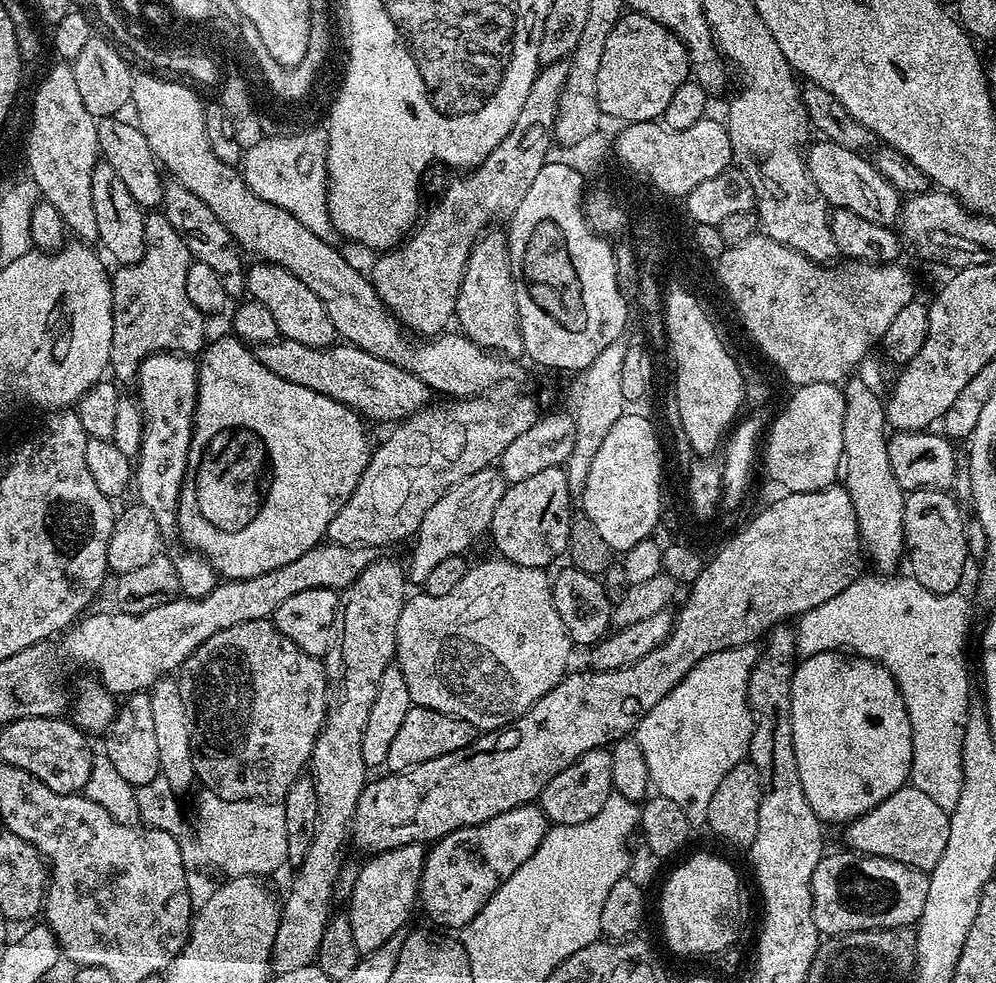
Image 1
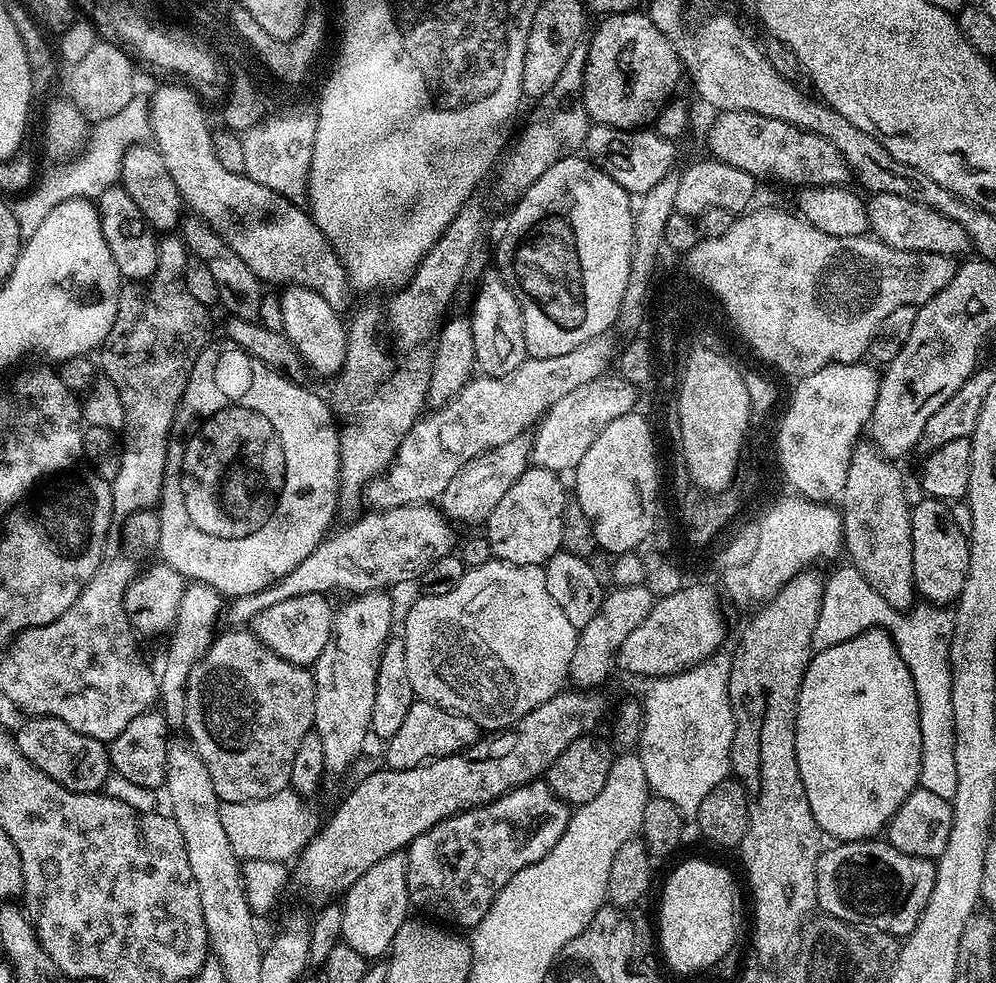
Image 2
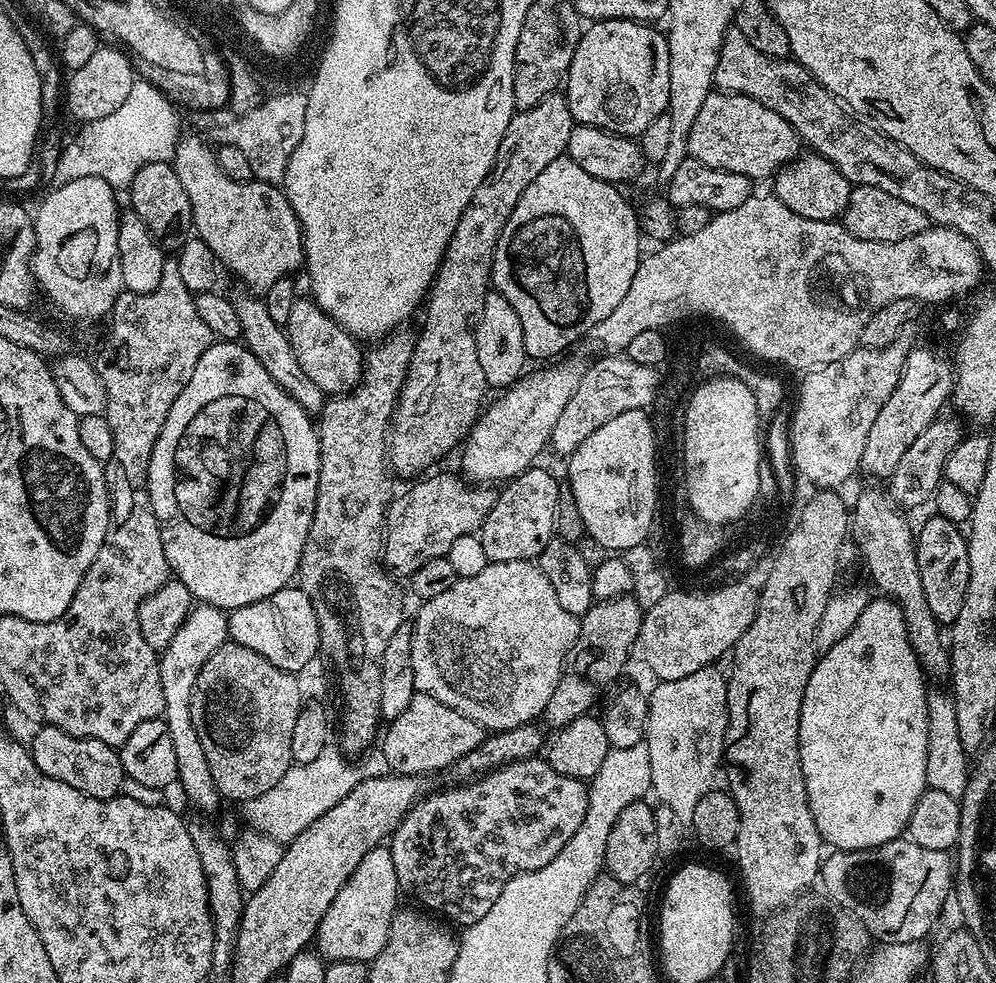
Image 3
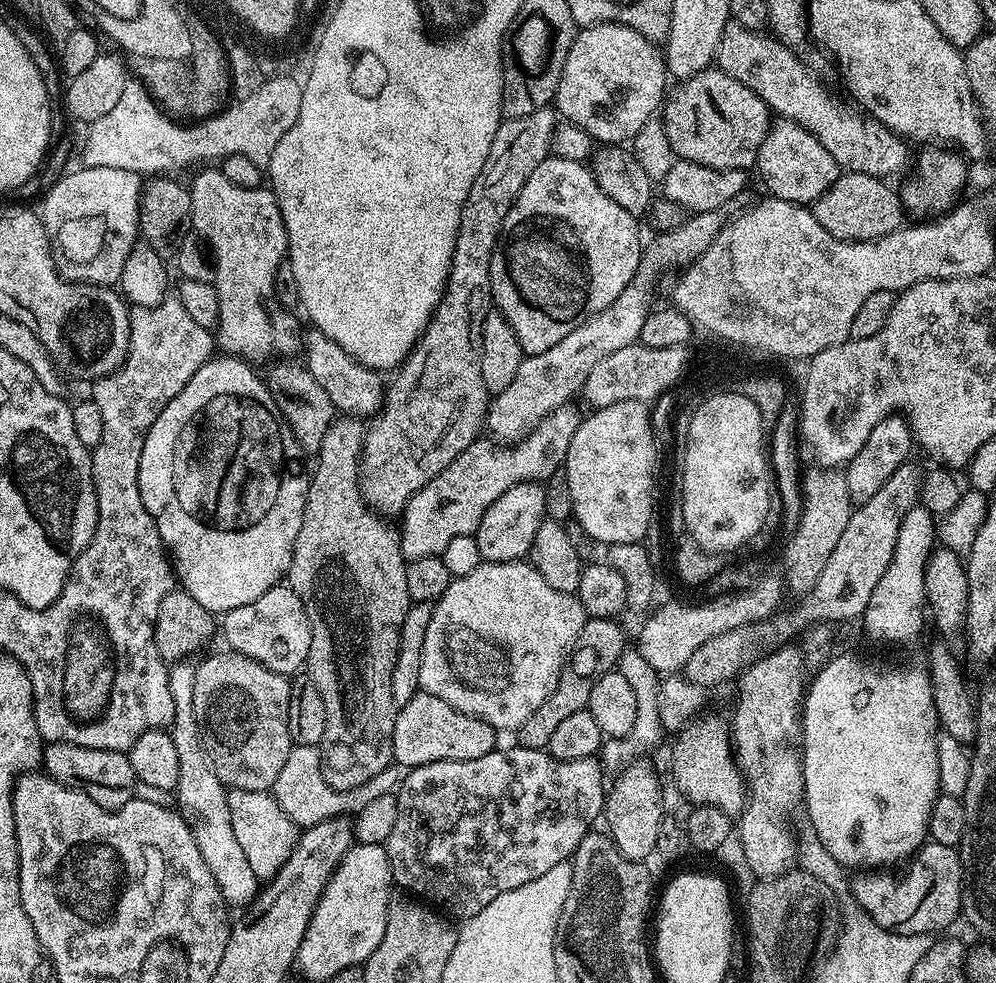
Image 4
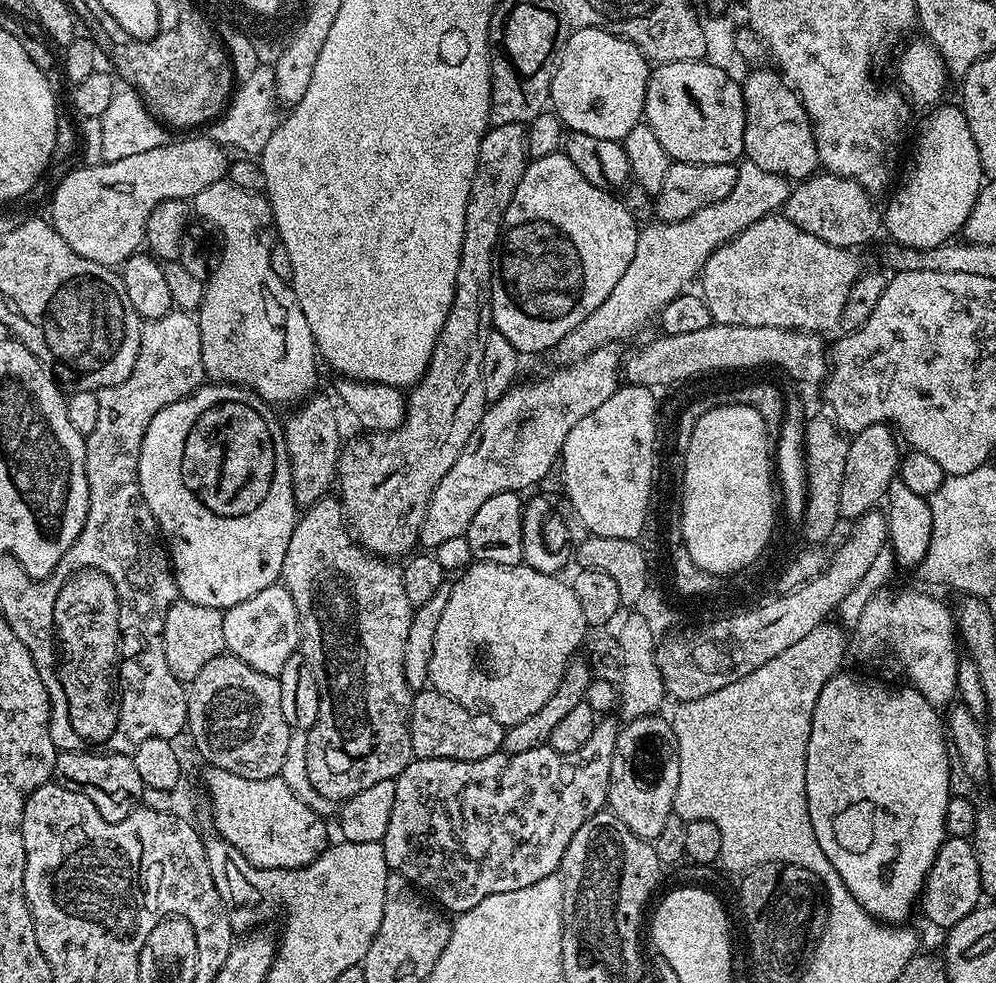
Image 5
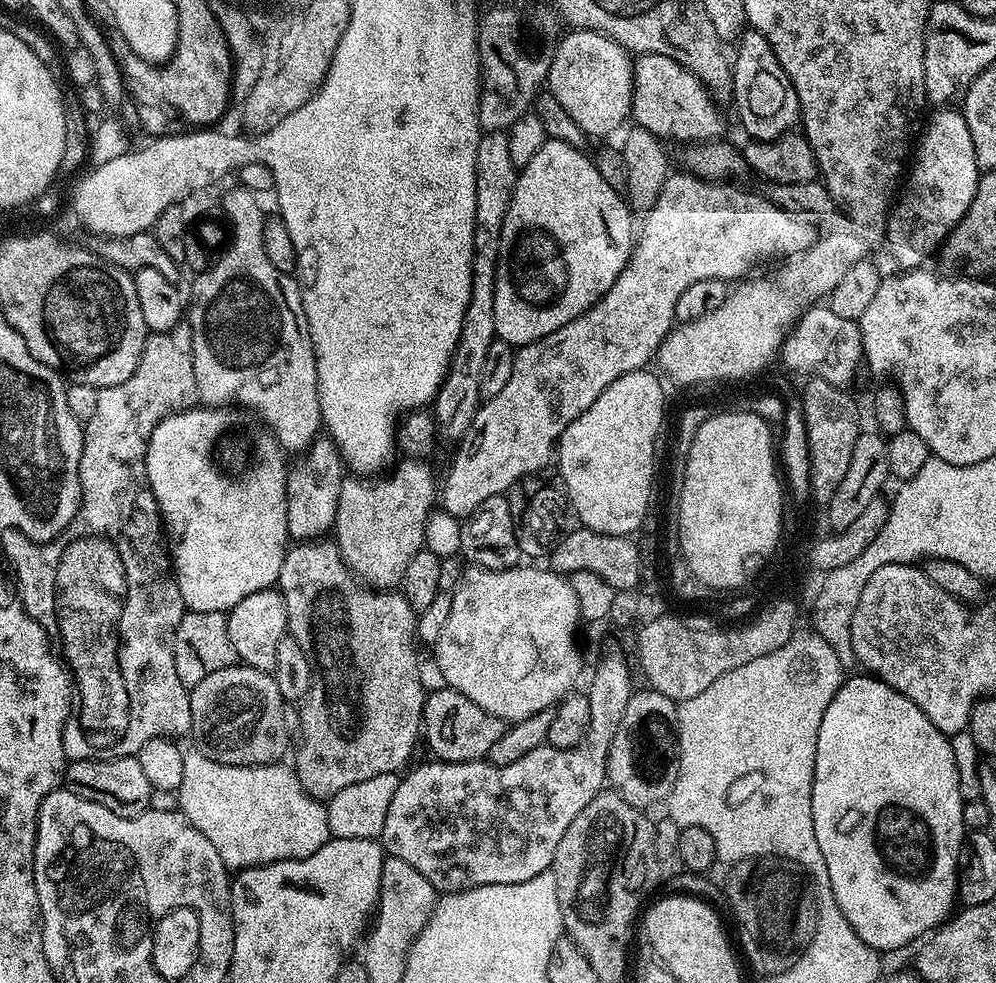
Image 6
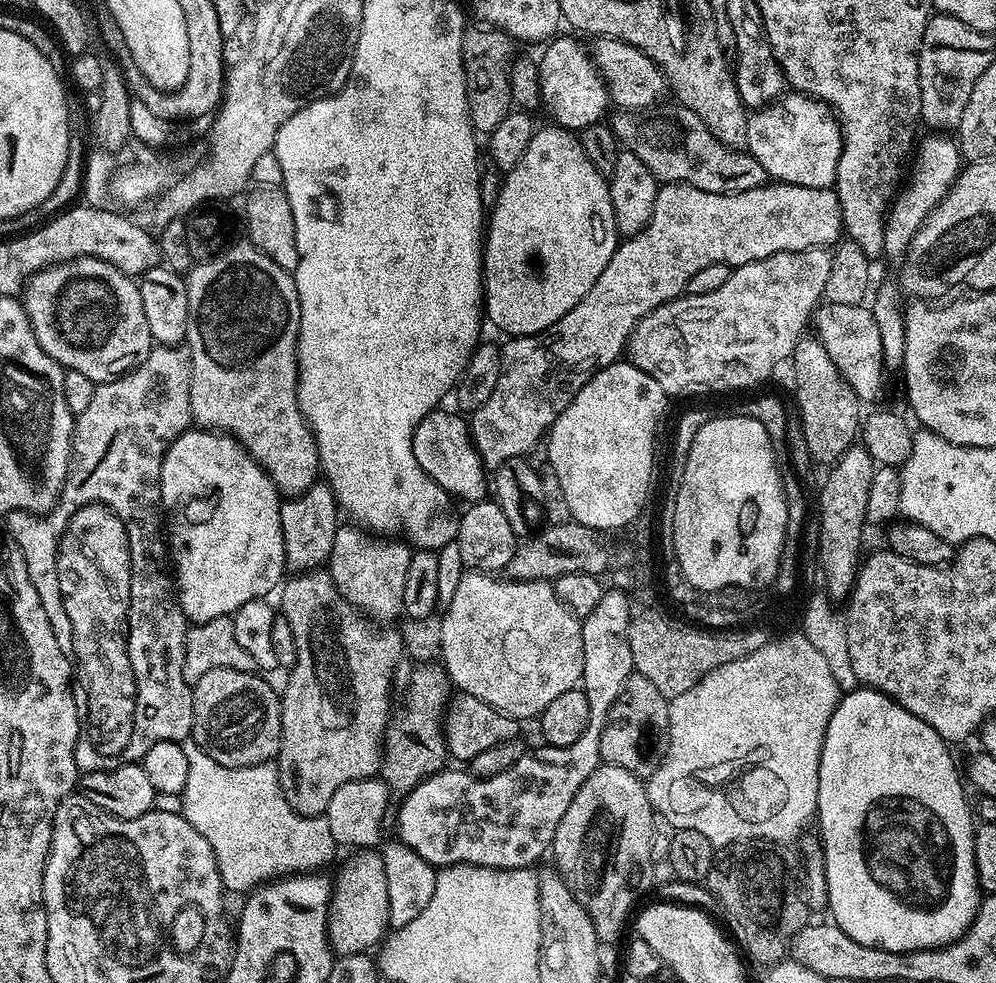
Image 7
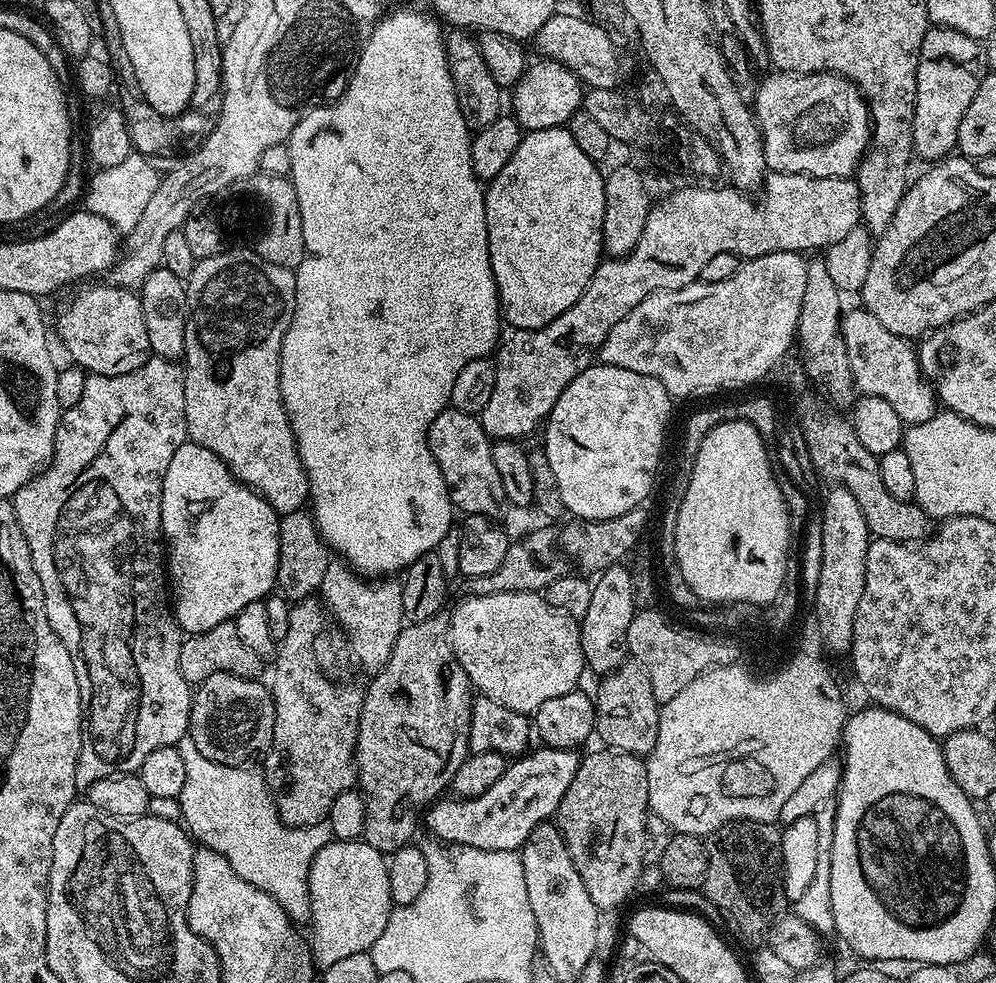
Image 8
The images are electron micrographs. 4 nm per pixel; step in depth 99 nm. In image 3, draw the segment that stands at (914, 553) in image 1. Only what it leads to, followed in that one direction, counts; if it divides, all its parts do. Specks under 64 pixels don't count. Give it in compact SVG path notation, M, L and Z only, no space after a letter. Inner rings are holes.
M939 514L925 522L915 533L916 561L920 567L922 590L926 593L926 602L930 605L930 614L942 626L950 626L962 611L962 602L966 602L966 590L970 586L970 554L965 533L953 522Z

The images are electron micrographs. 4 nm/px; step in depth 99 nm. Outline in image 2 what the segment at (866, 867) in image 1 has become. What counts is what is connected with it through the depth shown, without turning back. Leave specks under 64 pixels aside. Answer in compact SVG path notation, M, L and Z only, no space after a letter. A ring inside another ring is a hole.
M884 838L836 842L831 846L833 848L825 847L821 851L816 867L816 902L819 911L852 926L875 925L878 922L882 931L897 938L910 935L918 918L924 913L926 902L930 902L936 881L935 863L926 858L902 854L902 850Z

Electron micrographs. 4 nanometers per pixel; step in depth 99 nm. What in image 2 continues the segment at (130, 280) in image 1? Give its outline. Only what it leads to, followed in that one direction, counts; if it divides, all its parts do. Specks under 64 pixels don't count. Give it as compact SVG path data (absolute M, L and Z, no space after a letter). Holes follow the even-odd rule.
M164 234L159 237L158 266L148 280L143 282L128 282L121 287L118 314L114 318L114 326L98 352L100 364L104 367L103 375L110 383L114 384L124 403L125 420L122 429L122 439L120 440L120 466L118 468L118 474L110 481L110 487L112 490L113 505L115 505L117 509L125 508L124 512L128 514L140 509L155 509L160 503L160 491L162 490L162 482L164 481L164 467L166 466L166 458L168 457L168 441L172 435L172 424L176 420L180 399L184 397L184 391L190 378L190 370L194 370L194 362L198 362L198 354L202 354L204 347L210 343L210 336L208 336L209 309L202 302L198 302L198 298L192 297L190 290L186 290L186 286L184 285L184 275L186 274L186 266L188 265L189 259L190 253L188 247L184 245L179 235Z

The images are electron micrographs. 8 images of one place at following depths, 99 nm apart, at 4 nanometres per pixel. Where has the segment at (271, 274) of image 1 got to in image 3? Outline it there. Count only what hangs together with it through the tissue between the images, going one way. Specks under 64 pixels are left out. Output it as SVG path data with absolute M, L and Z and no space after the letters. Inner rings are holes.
M298 298L290 310L290 322L286 325L288 341L298 358L298 366L314 386L318 386L329 397L342 396L360 383L364 371L364 356L356 337L350 335L340 324L331 320L315 300Z

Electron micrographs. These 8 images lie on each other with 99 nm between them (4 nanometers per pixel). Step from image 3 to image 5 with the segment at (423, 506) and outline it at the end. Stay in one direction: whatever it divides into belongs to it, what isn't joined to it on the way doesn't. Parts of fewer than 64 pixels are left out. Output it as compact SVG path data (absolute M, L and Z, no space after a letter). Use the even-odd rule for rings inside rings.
M619 347L599 348L586 354L581 360L565 363L560 366L564 368L550 373L545 380L536 380L533 384L517 383L506 394L502 394L502 398L491 401L485 407L482 418L478 426L474 426L474 434L470 434L462 454L458 454L454 466L446 470L446 478L438 482L430 498L424 524L420 527L419 543L428 547L425 549L434 550L442 546L442 542L450 542L450 538L464 536L470 526L470 518L474 518L478 506L482 506L486 498L499 492L520 494L523 493L523 488L532 490L537 487L539 480L545 478L547 472L561 459L566 434L570 434L570 430L574 430L574 426L578 426L578 422L582 422L586 414L594 414L594 410L598 410L598 406L602 406L602 402L606 402L606 398L616 392L622 376L622 352L620 356L616 348Z

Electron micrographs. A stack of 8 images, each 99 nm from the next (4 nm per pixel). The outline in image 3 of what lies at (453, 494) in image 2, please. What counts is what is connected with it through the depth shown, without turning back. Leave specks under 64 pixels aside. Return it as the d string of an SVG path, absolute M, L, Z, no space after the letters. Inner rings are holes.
M572 360L565 364L556 363L560 362L537 367L540 368L537 372L529 371L521 376L511 388L497 395L500 397L492 405L489 403L481 411L462 444L463 475L469 481L480 486L495 485L495 480L507 482L533 467L537 463L536 455L549 447L554 426L558 426L558 417L562 410L566 410L566 402L570 402L574 390L578 390L582 375L581 365Z

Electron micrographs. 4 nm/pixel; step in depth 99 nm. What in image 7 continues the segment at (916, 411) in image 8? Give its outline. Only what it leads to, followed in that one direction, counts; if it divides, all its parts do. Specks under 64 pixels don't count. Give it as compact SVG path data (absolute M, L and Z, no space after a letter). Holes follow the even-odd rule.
M821 303L814 313L814 335L826 346L826 354L830 354L830 362L838 366L842 378L861 402L876 400L884 392L886 371L883 362L882 337L878 325L872 317L871 307L864 304L854 306L838 306Z

